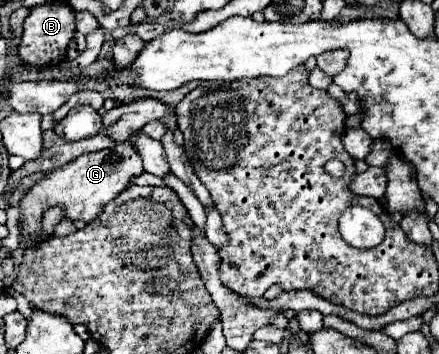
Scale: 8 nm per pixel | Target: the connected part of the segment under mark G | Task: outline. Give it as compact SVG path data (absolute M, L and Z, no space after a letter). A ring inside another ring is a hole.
M132 142L116 144L114 148L106 148L100 152L82 154L76 160L68 162L62 168L56 168L44 176L20 202L20 248L24 248L24 242L28 236L34 236L40 232L42 212L50 206L64 206L68 220L84 220L92 222L98 218L104 210L104 206L114 200L120 192L124 192L134 176L140 176L144 172L144 164Z

